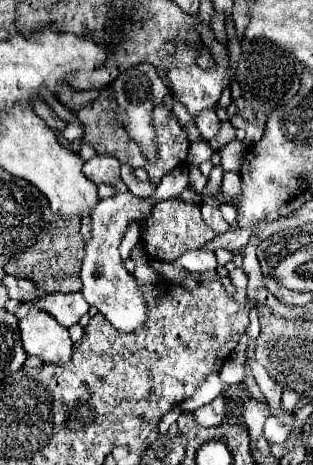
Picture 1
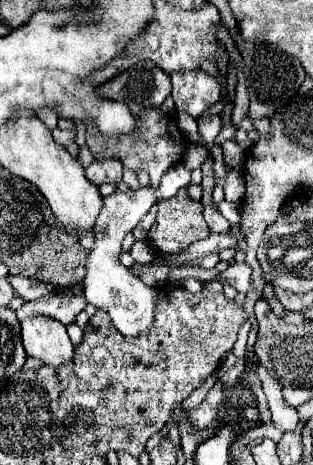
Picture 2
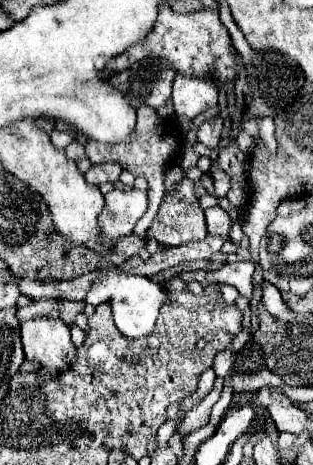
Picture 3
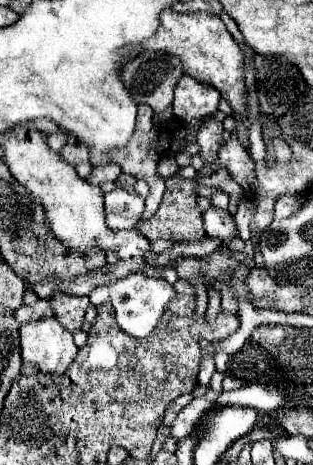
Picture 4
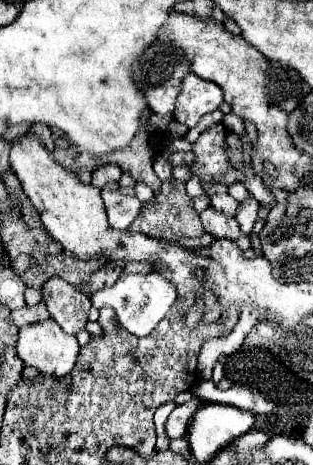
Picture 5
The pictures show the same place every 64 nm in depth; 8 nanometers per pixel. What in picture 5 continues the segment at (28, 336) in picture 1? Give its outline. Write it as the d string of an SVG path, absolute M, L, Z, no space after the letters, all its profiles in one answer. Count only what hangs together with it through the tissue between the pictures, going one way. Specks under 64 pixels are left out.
M52 318L22 326L16 344L18 356L26 366L34 366L42 374L66 376L72 372L78 356L78 342L66 334Z

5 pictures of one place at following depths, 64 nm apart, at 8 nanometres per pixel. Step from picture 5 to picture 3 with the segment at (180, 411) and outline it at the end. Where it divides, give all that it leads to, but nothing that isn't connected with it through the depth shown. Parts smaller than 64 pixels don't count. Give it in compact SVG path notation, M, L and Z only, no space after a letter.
M216 378L214 388L210 390L210 394L208 394L196 408L192 408L192 410L184 416L184 420L178 424L178 434L180 434L180 436L186 436L188 432L198 430L198 428L202 428L202 426L208 424L208 420L210 420L210 410L212 410L212 406L214 406L214 404L218 402L218 398L220 398L222 382L224 382L222 378Z

